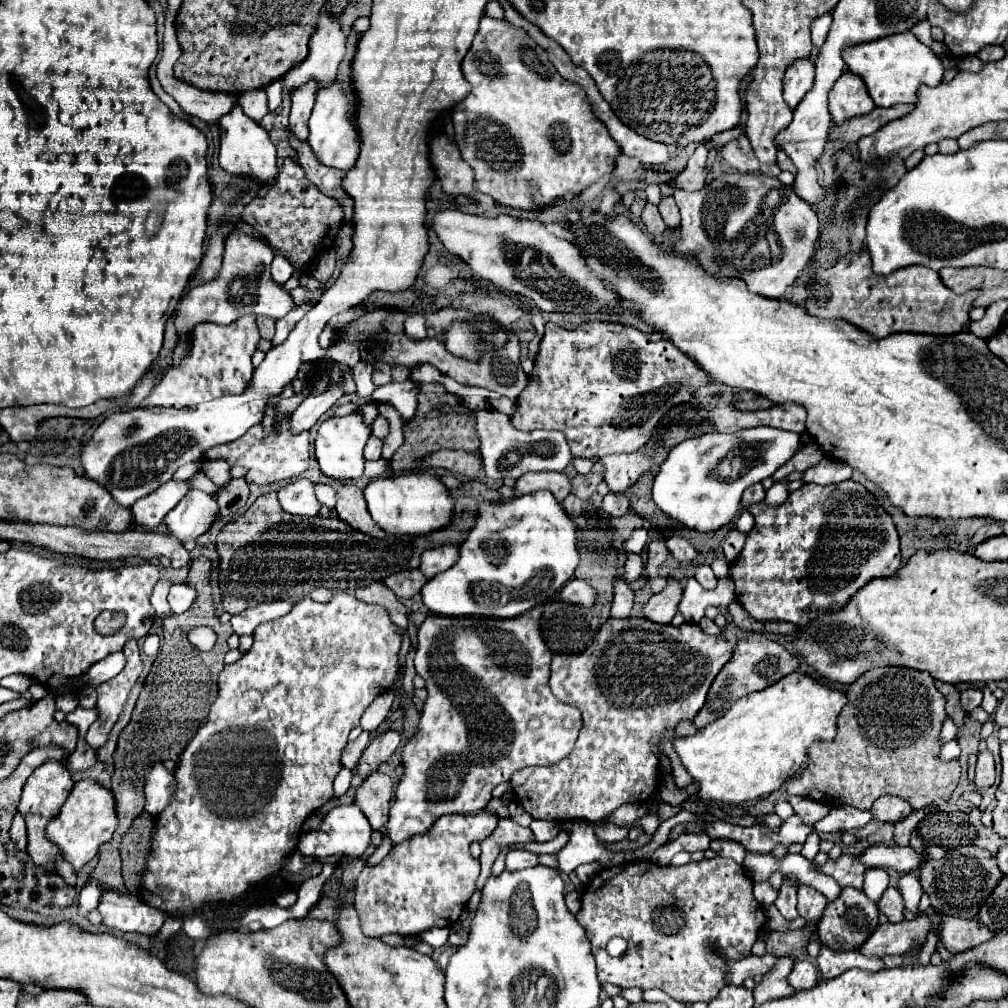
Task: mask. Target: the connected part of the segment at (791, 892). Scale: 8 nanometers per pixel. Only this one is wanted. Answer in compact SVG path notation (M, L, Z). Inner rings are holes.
M785 879L779 889L779 897L777 897L775 905L783 917L795 919L797 917L797 885L793 885L789 879Z

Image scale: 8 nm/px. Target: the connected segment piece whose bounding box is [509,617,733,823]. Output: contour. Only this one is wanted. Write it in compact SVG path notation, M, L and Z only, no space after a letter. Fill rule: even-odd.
M609 617L607 623L603 623L593 639L593 643L583 651L583 653L555 653L553 655L553 663L551 663L551 691L553 695L567 703L567 705L573 705L581 711L583 715L583 727L581 727L581 733L579 733L579 739L577 739L577 745L575 749L567 755L565 761L561 763L555 763L555 765L549 765L549 767L525 767L521 771L517 771L513 775L513 781L511 787L517 795L517 801L523 805L523 809L533 815L535 819L551 819L551 821L569 821L569 819L585 819L589 823L599 823L599 821L605 821L605 817L617 809L619 805L623 803L643 803L649 799L649 795L657 789L659 785L659 777L657 777L657 757L649 751L649 741L659 741L659 737L673 729L681 719L693 719L697 715L697 711L703 707L705 703L705 697L707 697L707 691L713 683L713 679L717 677L717 673L721 671L721 667L731 659L733 655L733 647L729 645L729 641L725 641L721 635L707 635L701 631L699 625L695 623L683 623L681 627L673 627L673 625L661 625L661 623L653 623L649 619L639 619L639 617L627 617L627 619L613 619Z

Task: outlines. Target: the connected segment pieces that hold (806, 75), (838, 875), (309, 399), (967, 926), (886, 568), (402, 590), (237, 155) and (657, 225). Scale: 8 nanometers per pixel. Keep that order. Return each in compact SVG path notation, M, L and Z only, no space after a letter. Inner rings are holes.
M809 57L797 59L789 65L783 77L783 97L791 109L799 105L799 101L805 97L805 93L815 83L815 65Z
M843 853L839 861L827 861L823 867L817 869L825 875L831 875L841 887L855 887L855 889L863 887L865 867L861 867L861 863L857 863L853 855Z
M335 383L331 385L325 393L321 395L307 395L305 401L297 407L297 411L293 413L293 419L291 419L291 429L297 433L297 431L305 431L305 429L311 429L341 397L343 397L343 385L341 383Z
M941 915L939 937L941 937L943 947L953 955L973 949L975 945L981 945L981 943L993 939L995 935L997 935L997 931L989 929L979 919Z
M851 479L837 485L807 483L789 493L789 499L779 507L757 503L751 505L749 511L755 517L755 527L749 531L741 555L731 563L731 577L735 581L737 601L741 601L753 619L779 619L807 625L819 611L831 611L847 603L847 599L869 579L889 577L901 567L899 535L893 519L863 485Z
M413 569L413 571L395 573L395 575L387 577L383 583L389 589L393 589L399 599L409 599L421 591L421 587L427 583L427 579L425 579L425 575L421 575L419 569Z
M235 103L233 109L219 119L219 131L221 131L221 149L219 149L219 163L225 171L237 173L237 175L249 175L259 179L263 185L267 185L275 173L275 145L269 139L269 133L253 119L249 119L241 107Z
M647 203L647 205L645 205L645 211L643 211L641 219L643 219L647 231L649 231L653 237L659 237L659 235L665 231L665 221L663 221L657 205L653 205L653 203Z

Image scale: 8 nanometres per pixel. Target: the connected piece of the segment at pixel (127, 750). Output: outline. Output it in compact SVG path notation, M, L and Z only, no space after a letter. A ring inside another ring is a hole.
M207 557L191 559L185 585L197 591L197 599L185 613L163 619L163 643L165 645L161 647L151 667L151 673L145 679L143 691L137 699L129 725L119 735L117 751L113 755L115 773L111 779L111 791L115 797L115 811L117 811L119 827L113 839L99 847L99 863L95 871L89 875L89 879L99 879L103 889L119 889L119 891L125 889L123 877L121 877L121 853L119 853L121 837L119 835L123 835L131 827L135 817L143 811L145 777L149 775L149 771L153 769L157 761L179 759L179 755L183 753L191 737L207 719L207 711L217 697L217 677L225 665L223 657L229 651L229 647L227 647L227 635L223 635L225 633L223 625L215 617L215 607L211 599L211 587L209 587L209 571L211 571L211 561ZM197 625L215 627L219 639L211 651L199 651L195 645L191 645L187 635L189 635L189 629Z

